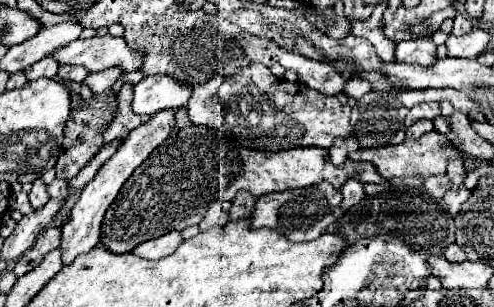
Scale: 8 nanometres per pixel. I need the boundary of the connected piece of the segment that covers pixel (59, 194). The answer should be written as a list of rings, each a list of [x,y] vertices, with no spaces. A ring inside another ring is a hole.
[[[55,178],[55,180],[47,186],[47,192],[49,192],[51,200],[65,200],[65,198],[67,198],[67,190],[69,190],[67,180],[59,180],[59,178]]]

